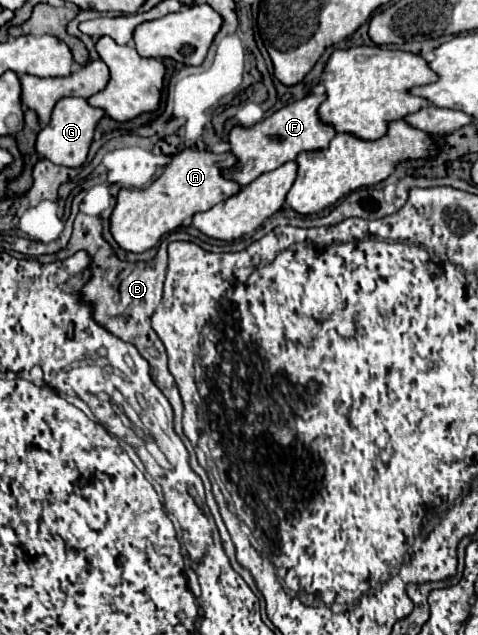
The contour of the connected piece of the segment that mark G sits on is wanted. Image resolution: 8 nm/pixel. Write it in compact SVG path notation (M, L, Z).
M84 98L58 100L58 104L54 106L50 124L46 128L42 128L38 134L38 140L36 140L38 154L54 164L60 164L60 166L68 166L68 168L82 166L86 162L88 148L92 144L94 128L102 116L104 116L104 112L100 108L92 108Z

